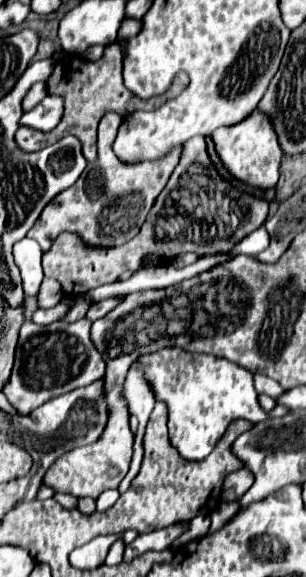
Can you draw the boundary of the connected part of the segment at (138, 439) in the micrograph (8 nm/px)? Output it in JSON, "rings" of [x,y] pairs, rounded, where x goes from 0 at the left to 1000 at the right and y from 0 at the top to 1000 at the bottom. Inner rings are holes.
{"rings":[[[454,629],[428,633],[428,643],[415,650],[408,660],[408,674],[402,674],[402,688],[415,692],[415,698],[428,702],[428,719],[441,719],[454,728],[448,747],[438,754],[435,790],[422,808],[422,816],[395,834],[386,851],[392,856],[408,854],[428,842],[428,834],[444,827],[458,815],[467,795],[467,759],[487,730],[487,719],[500,712],[507,692],[500,692],[500,671],[487,667],[487,660],[474,660],[467,640]]]}

